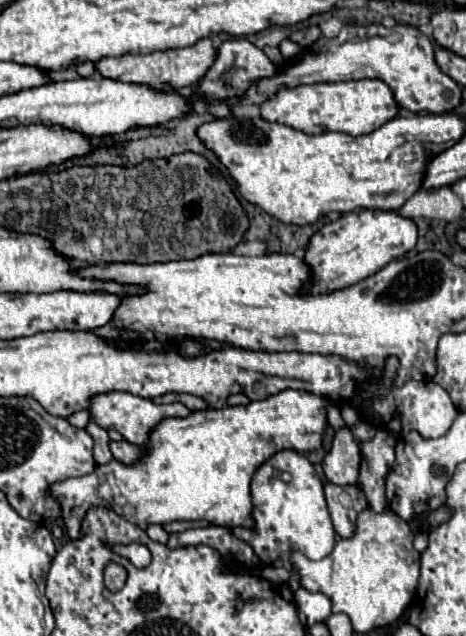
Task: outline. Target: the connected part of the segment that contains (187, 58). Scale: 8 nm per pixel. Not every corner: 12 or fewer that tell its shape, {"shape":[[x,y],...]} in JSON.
{"shape":[[211,38],[177,50],[101,58],[103,78],[183,90],[213,64]]}

